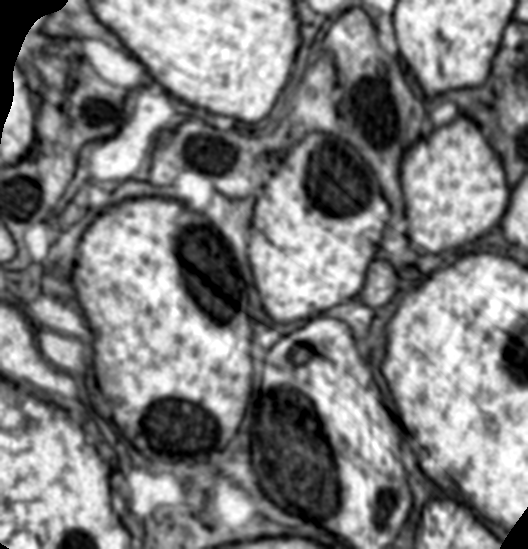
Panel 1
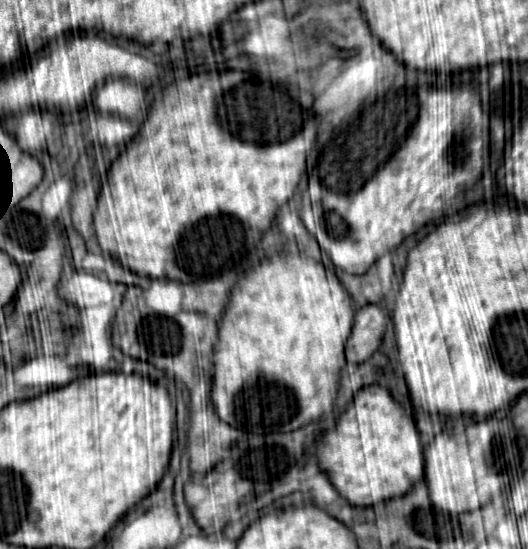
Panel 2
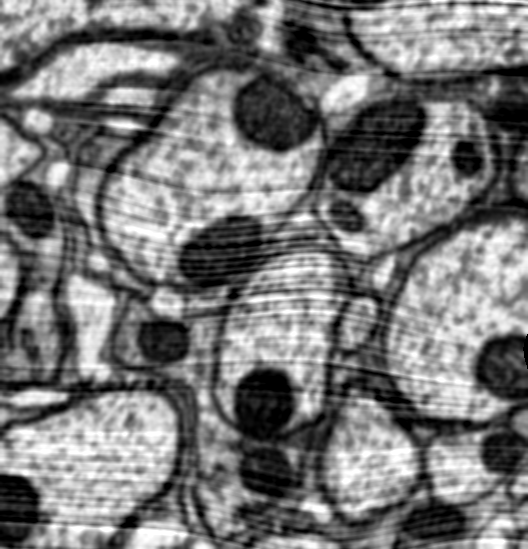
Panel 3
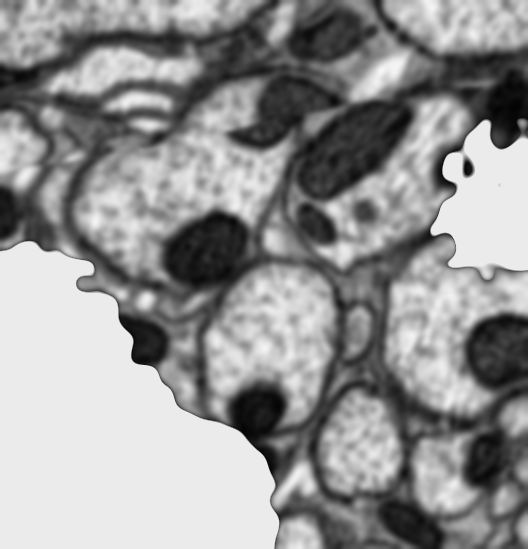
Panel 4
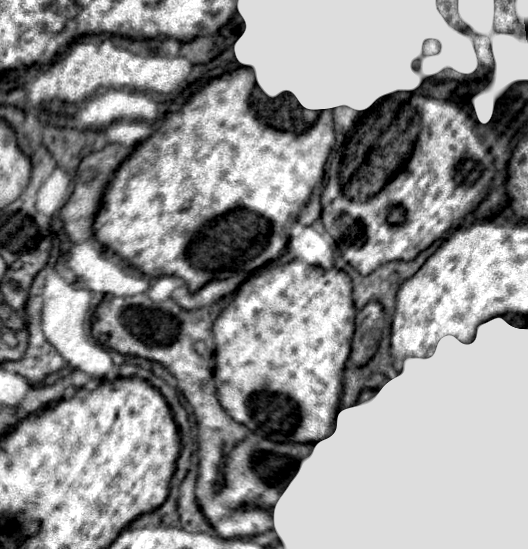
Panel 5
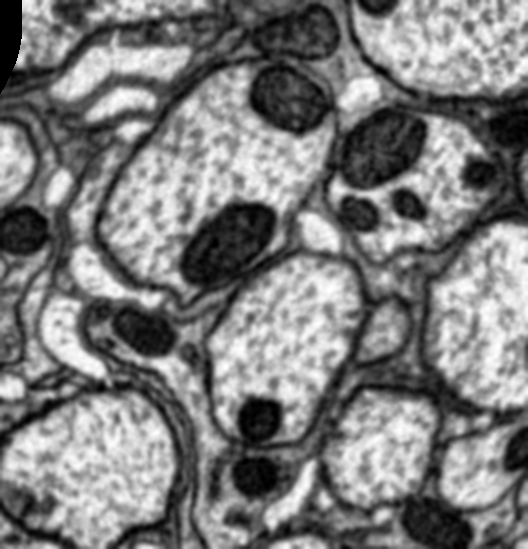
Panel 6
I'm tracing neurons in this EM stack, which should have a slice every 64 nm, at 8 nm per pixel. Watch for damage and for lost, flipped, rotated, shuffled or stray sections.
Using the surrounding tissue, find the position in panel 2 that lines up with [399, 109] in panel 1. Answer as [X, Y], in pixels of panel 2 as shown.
[287, 476]

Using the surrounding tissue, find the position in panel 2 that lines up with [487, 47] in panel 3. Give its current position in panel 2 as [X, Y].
[492, 40]

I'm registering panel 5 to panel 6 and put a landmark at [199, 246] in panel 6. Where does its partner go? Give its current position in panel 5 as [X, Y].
[205, 240]

